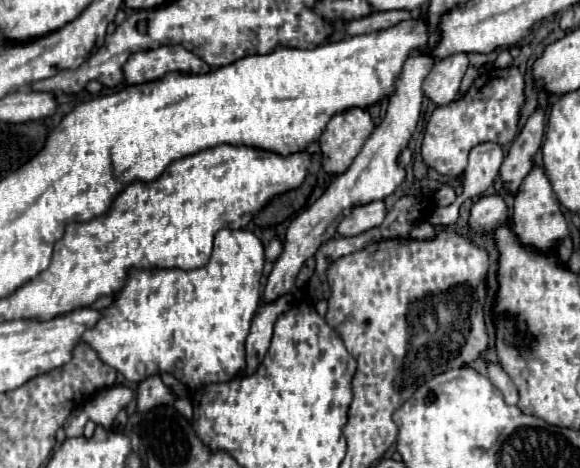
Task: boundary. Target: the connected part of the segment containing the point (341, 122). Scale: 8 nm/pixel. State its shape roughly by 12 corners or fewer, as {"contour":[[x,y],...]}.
{"contour":[[367,110],[335,114],[319,138],[323,170],[343,174],[375,124]]}

